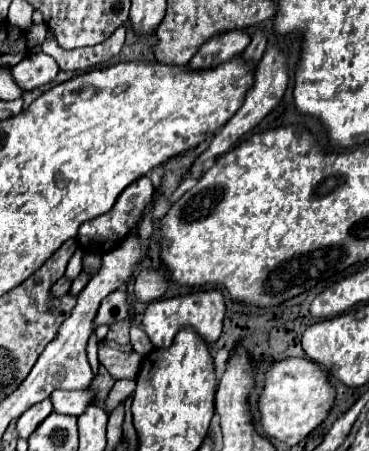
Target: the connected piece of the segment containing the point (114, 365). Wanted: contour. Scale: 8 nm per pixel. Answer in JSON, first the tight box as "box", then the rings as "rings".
{"box":[99,342,142,380],"rings":[[[99,342],[99,362],[109,370],[113,378],[131,378],[135,380],[142,357],[137,352],[121,352]]]}

